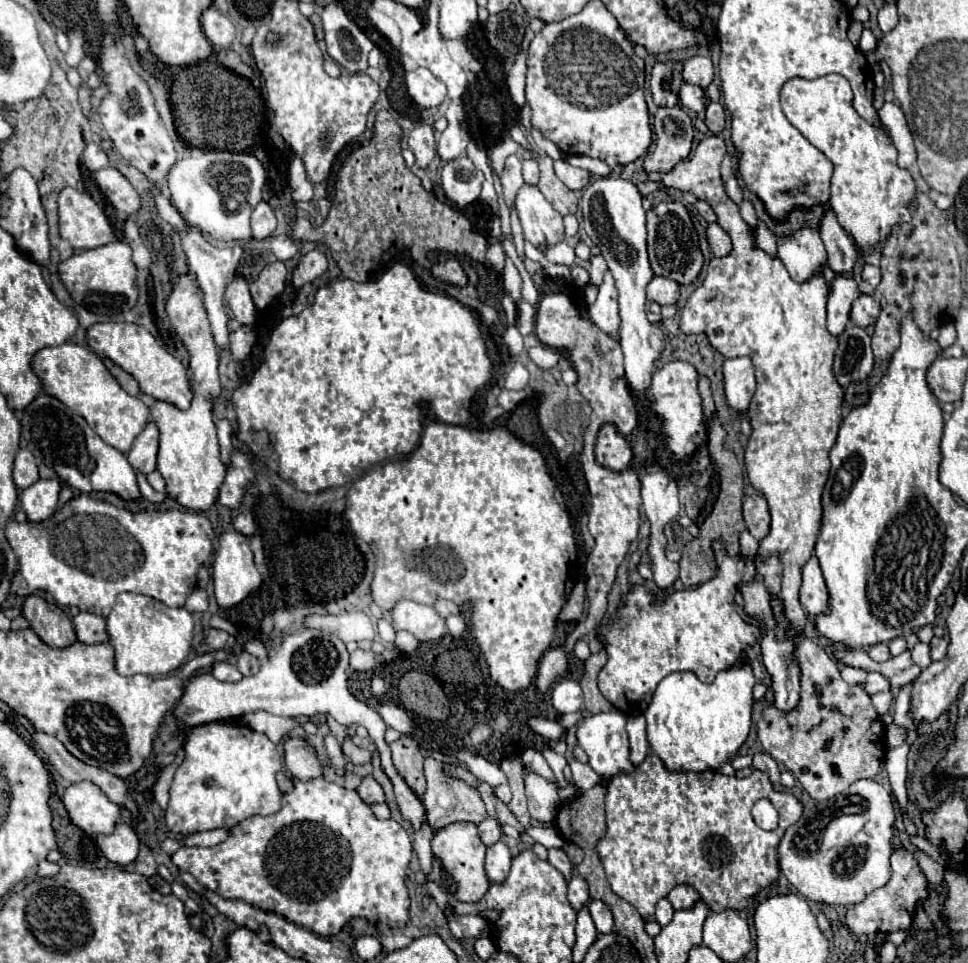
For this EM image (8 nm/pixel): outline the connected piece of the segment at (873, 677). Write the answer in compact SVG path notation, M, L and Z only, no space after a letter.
M871 672L869 676L867 676L867 680L863 682L863 684L859 684L869 696L873 696L873 694L877 694L877 692L887 692L889 690L889 684L887 684L887 680L883 678L883 676L879 676L879 674L875 674L875 672Z

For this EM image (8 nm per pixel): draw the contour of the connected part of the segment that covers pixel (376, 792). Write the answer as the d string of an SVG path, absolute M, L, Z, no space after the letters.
M367 776L363 778L361 786L359 786L359 796L365 804L379 804L379 802L385 802L385 794L383 794L383 788L373 780L373 776Z

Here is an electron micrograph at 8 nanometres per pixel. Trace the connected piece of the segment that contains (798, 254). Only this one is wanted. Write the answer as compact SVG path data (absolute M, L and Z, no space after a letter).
M801 228L795 236L781 238L777 246L779 260L795 282L811 280L815 274L821 274L827 264L827 252L817 230Z

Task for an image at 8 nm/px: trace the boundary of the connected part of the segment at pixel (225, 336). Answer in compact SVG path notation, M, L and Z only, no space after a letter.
M153 186L153 194L155 194L155 204L157 204L157 212L163 220L167 220L181 236L181 242L183 242L183 250L187 254L187 260L189 260L189 270L195 274L197 282L199 282L199 290L201 290L201 296L203 296L203 302L205 302L205 310L207 310L207 316L209 316L209 322L211 322L211 330L213 330L213 338L215 338L215 344L219 348L225 348L229 344L229 328L227 328L227 312L223 308L223 300L225 300L225 288L227 284L235 278L235 270L241 262L241 258L245 256L247 250L251 250L251 244L247 246L229 246L229 248L217 248L213 244L209 244L203 234L199 230L193 230L185 220L183 216L179 216L177 208L171 204L171 200L163 198L159 186Z

